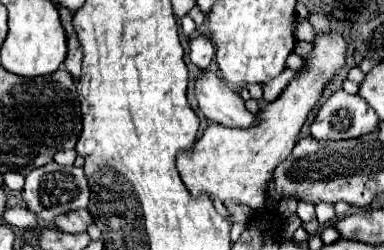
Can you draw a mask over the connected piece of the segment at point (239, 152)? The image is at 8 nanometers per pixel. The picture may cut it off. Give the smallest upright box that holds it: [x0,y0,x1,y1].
[177,32,345,210]

